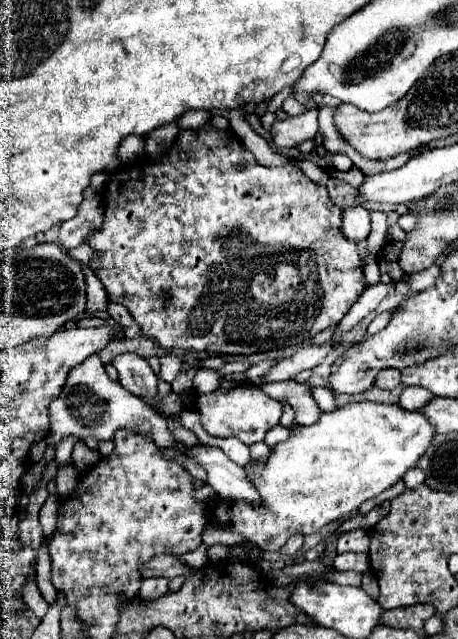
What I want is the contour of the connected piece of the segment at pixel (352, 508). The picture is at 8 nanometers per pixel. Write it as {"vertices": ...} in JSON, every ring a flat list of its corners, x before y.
{"vertices":[[352,402,332,412,322,412,316,424,292,426,288,440,280,442,268,456,266,462,246,464,248,480,260,494,260,506,246,500,224,500,212,498,208,508,210,524,226,528,234,534,244,536,262,552,280,550,290,536,314,534,322,526,356,512,368,498,376,498,380,492,394,486,408,468,416,466,420,456,426,452,434,438,434,428,418,412,408,412,400,404,376,404,376,402]]}

